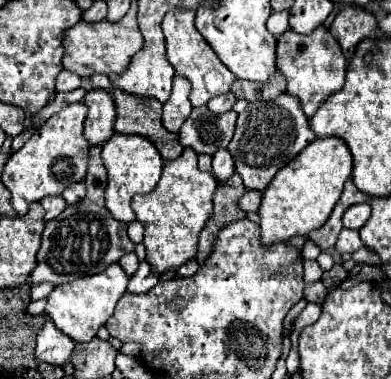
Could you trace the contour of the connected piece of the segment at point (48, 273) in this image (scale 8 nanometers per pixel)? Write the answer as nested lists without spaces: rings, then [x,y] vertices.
[[[94,145],[90,149],[90,167],[86,175],[88,195],[78,205],[66,207],[62,215],[46,223],[46,231],[42,235],[42,247],[38,251],[38,265],[30,275],[32,283],[70,283],[84,275],[96,275],[104,271],[108,265],[118,263],[118,259],[130,251],[134,251],[132,241],[128,239],[126,225],[116,221],[112,213],[104,205],[104,189],[106,189],[106,171],[100,159],[102,145]]]

